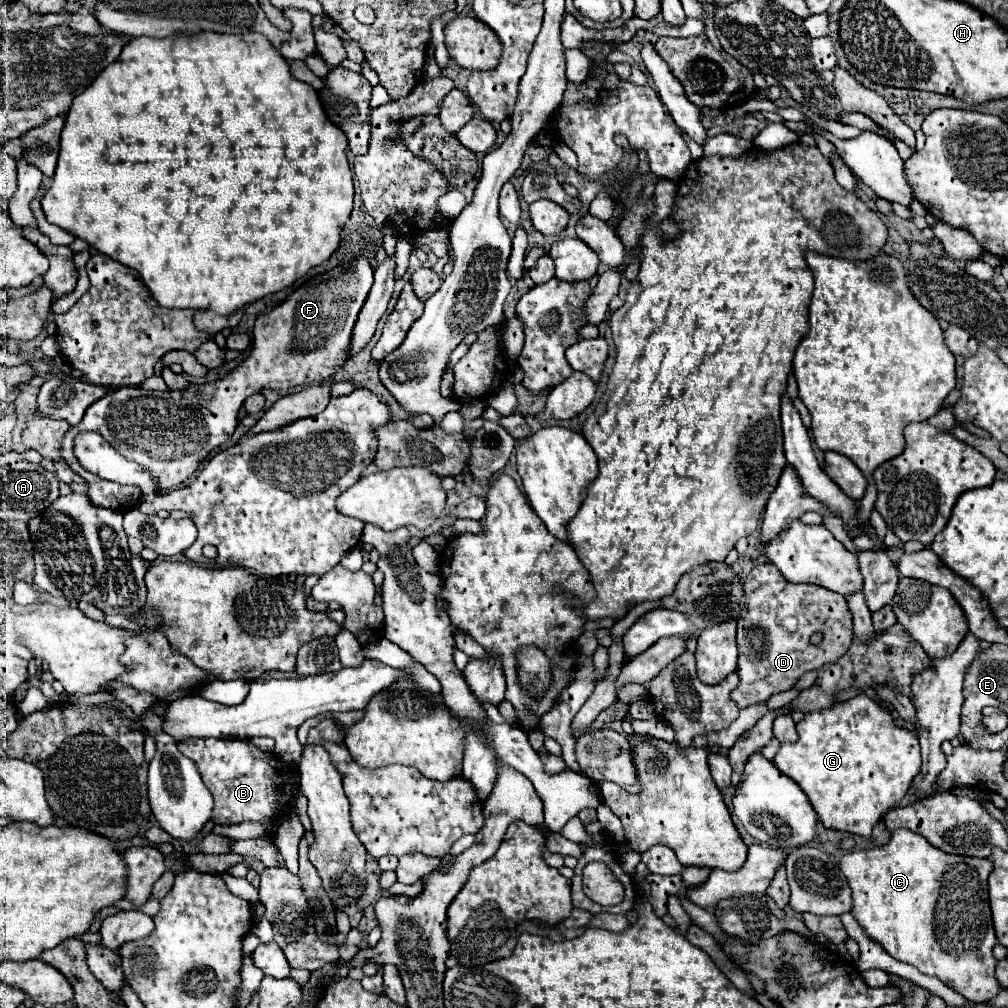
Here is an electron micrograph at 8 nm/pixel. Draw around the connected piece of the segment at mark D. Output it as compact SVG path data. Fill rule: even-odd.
M773 562L757 564L749 572L743 590L745 590L745 614L737 622L739 624L739 628L737 628L739 686L731 694L731 700L739 708L767 702L773 694L791 690L805 672L821 668L825 664L833 664L849 650L849 646L853 642L853 618L851 618L845 596L831 592L827 588L821 588L821 586L813 586L813 584L791 584L783 578L783 574L777 570L777 566ZM813 632L825 634L825 640L822 640L819 646L813 646L809 642Z

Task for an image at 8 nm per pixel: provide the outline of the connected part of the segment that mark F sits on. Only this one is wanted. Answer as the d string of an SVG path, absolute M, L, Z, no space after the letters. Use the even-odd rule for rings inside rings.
M361 258L351 260L349 264L337 264L333 270L309 278L279 306L267 312L267 320L259 318L255 322L255 328L261 330L255 330L253 334L253 350L239 366L239 370L233 370L227 376L227 380L169 392L147 392L137 386L123 386L93 402L91 408L87 408L83 420L69 428L61 442L61 454L67 466L85 478L89 484L87 496L91 496L93 504L101 504L103 508L113 510L131 510L139 506L141 490L113 484L93 476L91 472L85 472L73 456L73 438L79 432L99 432L121 456L129 456L129 460L149 470L161 492L169 492L181 486L195 474L199 464L213 448L225 444L231 438L243 400L259 392L259 388L291 390L307 382L319 384L337 372L337 368L347 358L351 330L361 306L367 300L371 284L373 266L369 260Z

